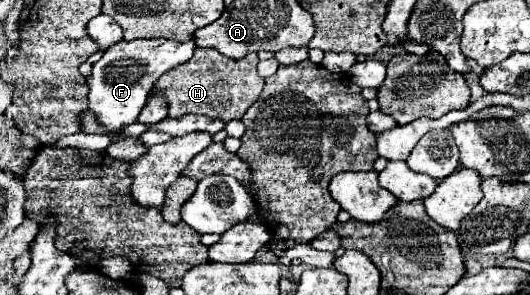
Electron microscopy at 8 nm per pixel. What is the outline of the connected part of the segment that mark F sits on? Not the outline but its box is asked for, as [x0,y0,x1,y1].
[88,40,194,132]

